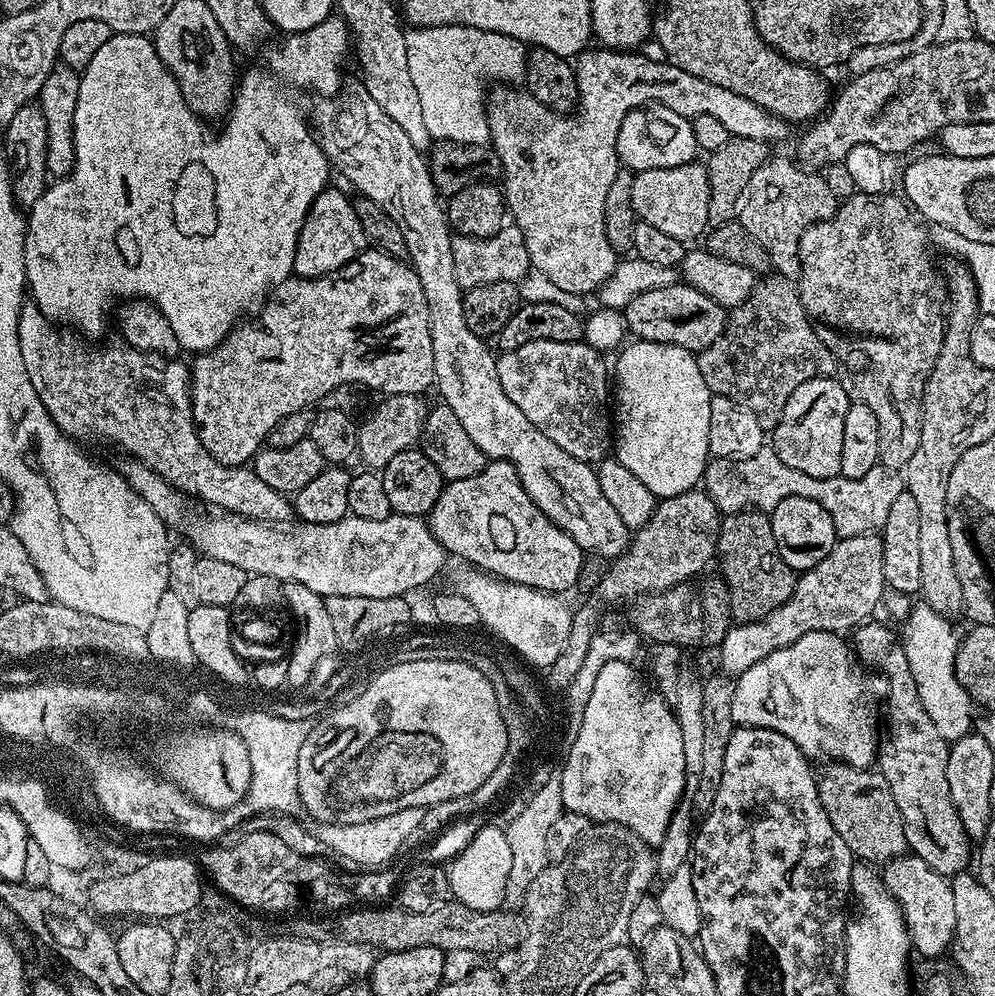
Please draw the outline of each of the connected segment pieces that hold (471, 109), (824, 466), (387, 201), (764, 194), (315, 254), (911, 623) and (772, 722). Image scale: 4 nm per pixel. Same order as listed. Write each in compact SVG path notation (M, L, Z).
M465 24L413 27L406 35L406 62L422 101L426 130L430 130L433 141L487 145L490 137L484 79L496 80L492 82L523 81L526 45L506 34L478 30Z
M830 376L810 378L810 382L802 382L790 398L786 398L786 406L782 410L782 418L771 429L770 444L775 448L778 458L786 462L786 466L794 466L794 470L802 470L802 474L810 474L810 478L830 478L840 475L842 466L842 426L846 422L846 410L850 401L839 381Z
M363 86L356 88L345 87L339 94L333 95L316 112L316 124L314 120L314 135L320 142L320 148L324 151L324 157L328 159L329 165L336 168L353 184L359 195L370 198L402 230L402 238L406 242L408 251L407 259L412 269L418 274L418 282L422 282L422 294L426 294L426 306L430 314L430 338L434 346L434 370L436 378L435 387L440 387L439 399L454 410L458 422L466 434L474 441L474 446L482 450L482 454L489 461L505 460L514 466L526 494L585 553L604 556L609 562L622 555L630 543L630 530L614 506L610 506L610 498L602 494L602 486L597 469L587 464L584 460L574 458L574 454L566 454L558 442L550 442L510 398L506 398L506 390L502 390L502 382L498 378L497 357L487 348L485 341L466 326L466 314L464 313L465 289L456 281L454 270L454 250L452 249L453 233L448 227L448 217L442 207L441 197L438 195L432 175L428 169L427 159L417 150L414 142L404 133L397 124L387 116L386 110L370 98L370 94Z
M773 155L754 170L746 190L738 198L738 221L769 255L772 268L785 280L800 279L800 239L812 224L836 213L838 198L826 186L819 171L801 166L795 159Z
M329 186L313 202L302 222L292 270L300 278L328 276L331 272L344 269L351 260L356 259L368 247L369 243L362 230L362 222L358 222L355 203L350 196L348 200L346 193L339 192L335 186Z
M923 600L915 603L910 613L907 615L904 625L904 636L902 632L902 643L906 660L909 663L910 674L914 675L914 684L918 689L919 701L926 709L926 714L930 717L930 722L937 727L938 734L947 735L947 724L963 724L964 729L968 730L973 727L974 717L972 718L972 710L976 708L972 696L967 688L964 688L958 682L956 674L956 654L959 648L959 635L955 634L953 624L947 617L935 611L929 604Z
M839 632L804 634L792 645L774 650L768 657L762 658L740 674L735 681L732 703L732 717L736 725L769 728L778 734L786 734L786 738L790 738L790 742L794 742L806 754L820 751L822 755L829 756L829 761L871 769L878 760L882 732L876 729L876 708L868 693L868 680L863 672L865 669L858 663L849 641L847 644L844 638Z

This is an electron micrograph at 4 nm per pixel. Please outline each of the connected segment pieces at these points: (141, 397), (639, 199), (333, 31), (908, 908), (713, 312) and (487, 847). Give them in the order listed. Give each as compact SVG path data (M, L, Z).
M28 302L21 308L20 321L18 322L18 342L22 350L22 362L26 366L26 374L34 386L34 390L38 390L38 398L42 402L42 406L46 406L46 410L52 416L53 422L68 436L71 436L73 440L77 442L85 442L84 440L109 440L110 443L117 444L120 448L125 448L129 457L142 461L147 468L153 468L166 483L172 485L179 492L183 492L185 497L192 498L192 496L197 496L198 499L205 500L208 504L213 504L216 507L213 509L223 510L225 513L234 516L245 516L247 520L262 520L265 522L284 522L287 521L284 519L288 515L290 517L293 515L294 508L290 503L289 497L285 493L266 486L266 482L262 482L262 478L258 478L258 474L253 472L251 467L227 468L225 464L218 462L212 457L210 450L206 450L206 446L202 446L202 438L198 438L196 423L192 417L192 378L190 368L187 363L183 364L183 359L156 356L153 352L139 352L137 348L132 348L129 344L123 342L108 344L105 348L92 348L87 352L84 348L75 348L74 345L60 340L60 336L55 330L57 331L50 323L48 317L43 316L35 304Z
M703 163L637 172L632 176L632 197L637 220L650 222L650 226L670 234L670 238L691 242L695 236L703 237L709 227L710 178Z
M321 19L318 26L284 38L280 49L269 58L269 66L284 80L309 84L316 92L328 92L324 94L339 93L342 88L340 71L344 68L344 59L350 56L350 33L343 19L335 19Z
M905 854L897 859L887 861L883 869L884 887L896 900L900 913L904 915L904 925L908 927L908 936L912 939L912 947L926 958L938 958L949 951L956 933L954 922L954 894L951 883L939 876L922 858Z
M683 282L663 288L662 290L648 290L646 294L638 294L622 310L627 331L632 332L637 341L649 340L651 343L668 343L685 348L693 354L704 351L714 338L722 334L728 321L728 312L714 298L706 298L698 290Z
M503 827L482 828L473 841L447 865L446 871L452 896L460 904L470 906L470 910L495 912L501 907L504 895L510 892L511 870L510 847Z

